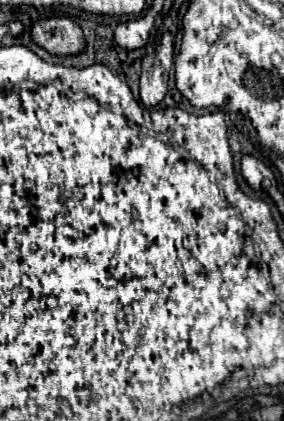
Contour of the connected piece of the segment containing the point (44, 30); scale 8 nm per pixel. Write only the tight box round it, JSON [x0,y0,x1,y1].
[30,16,86,56]

